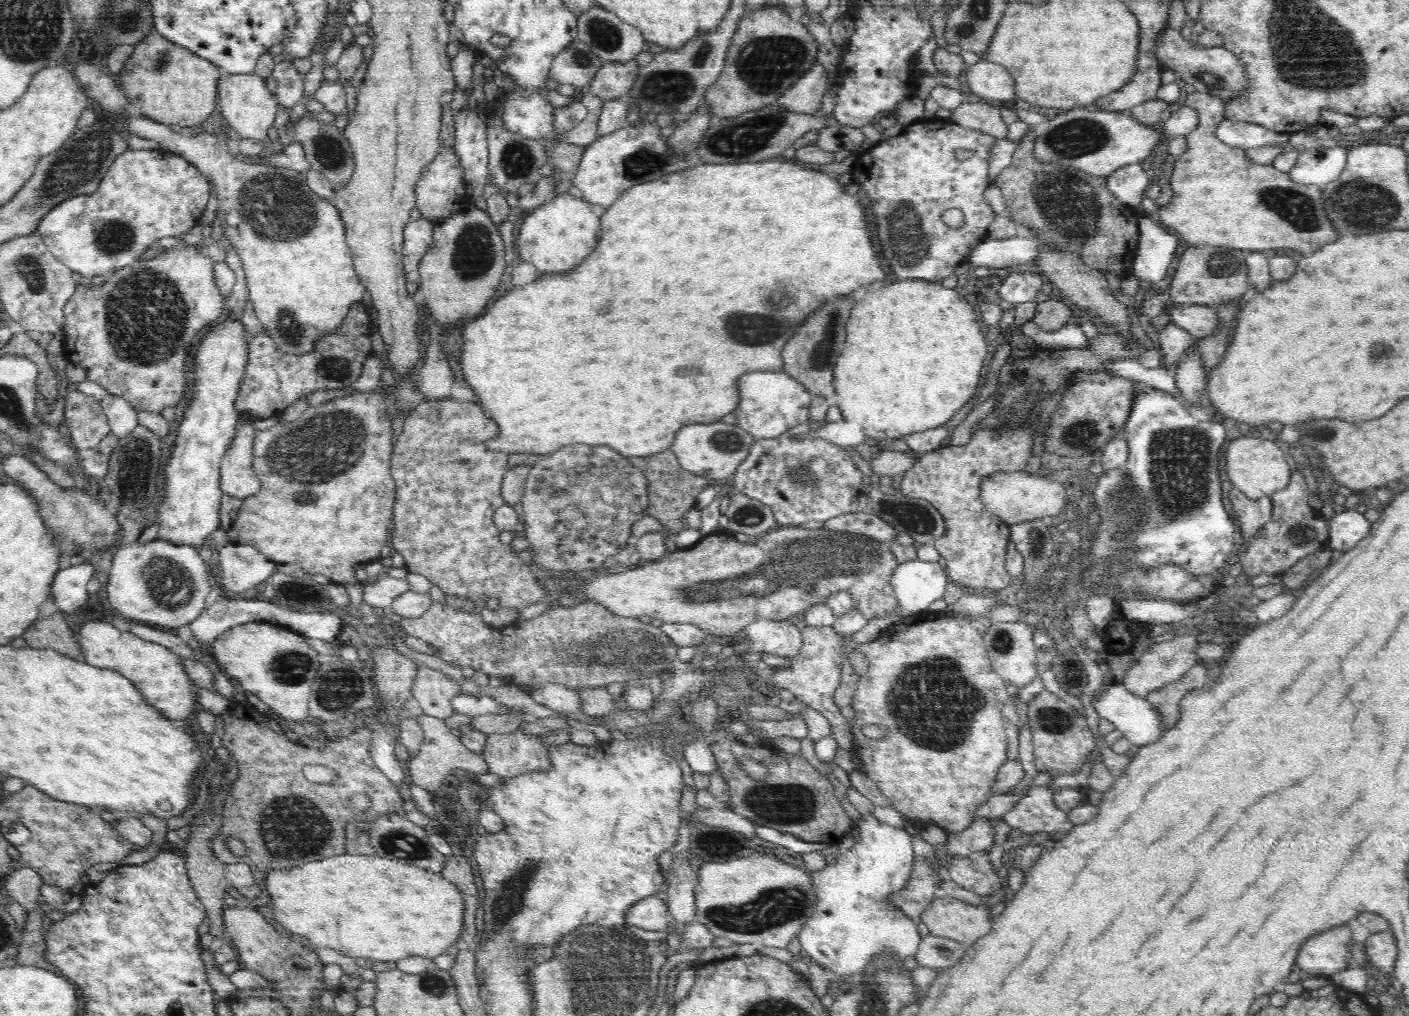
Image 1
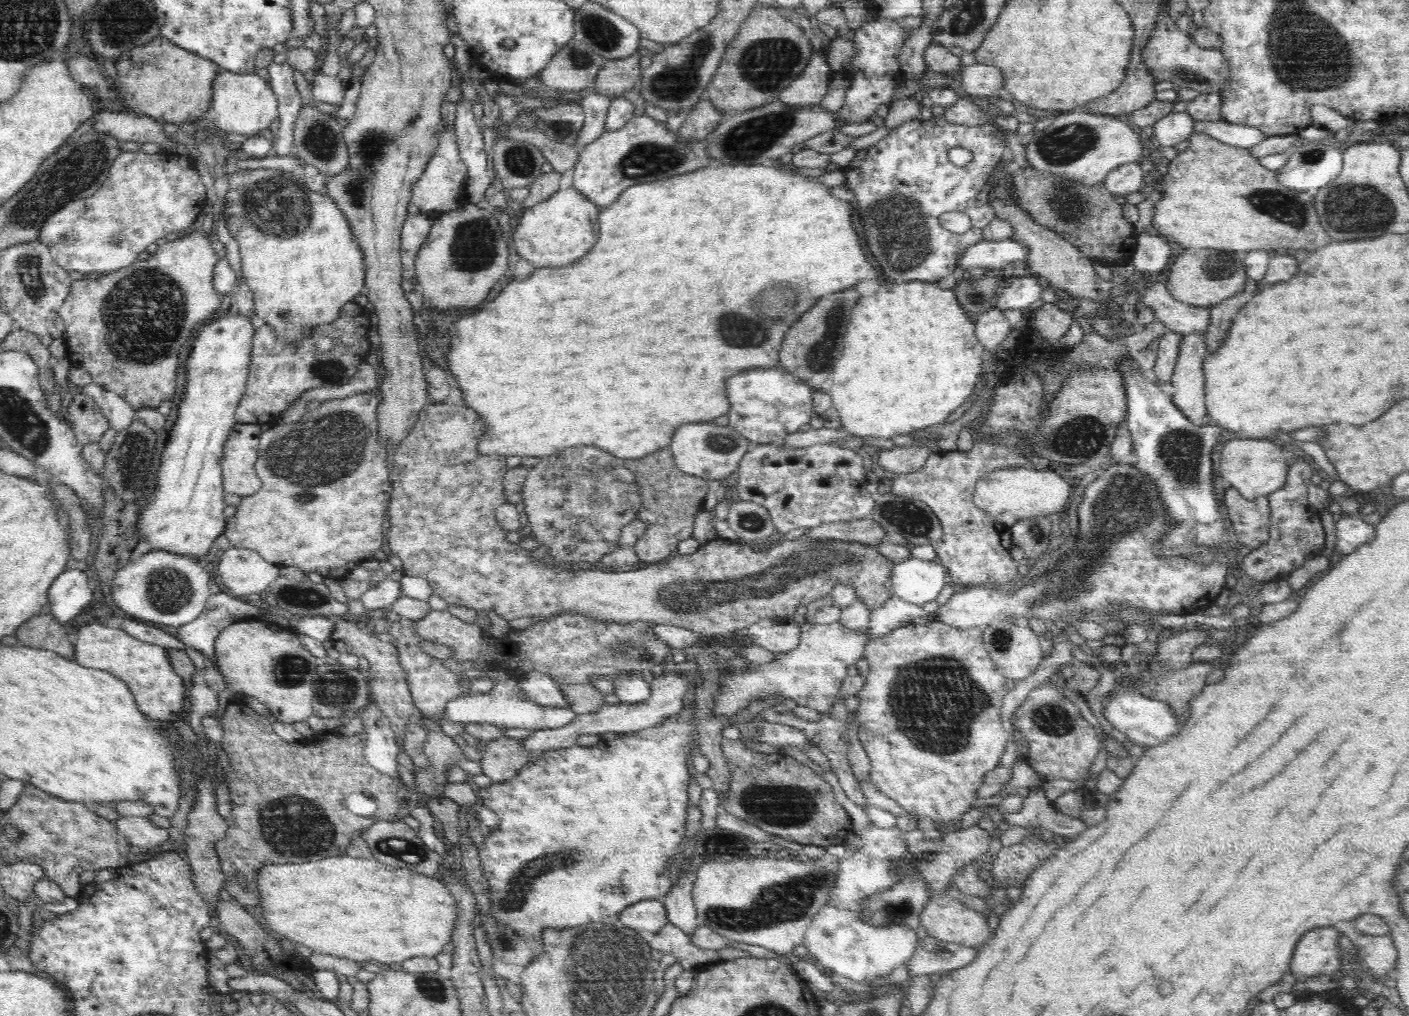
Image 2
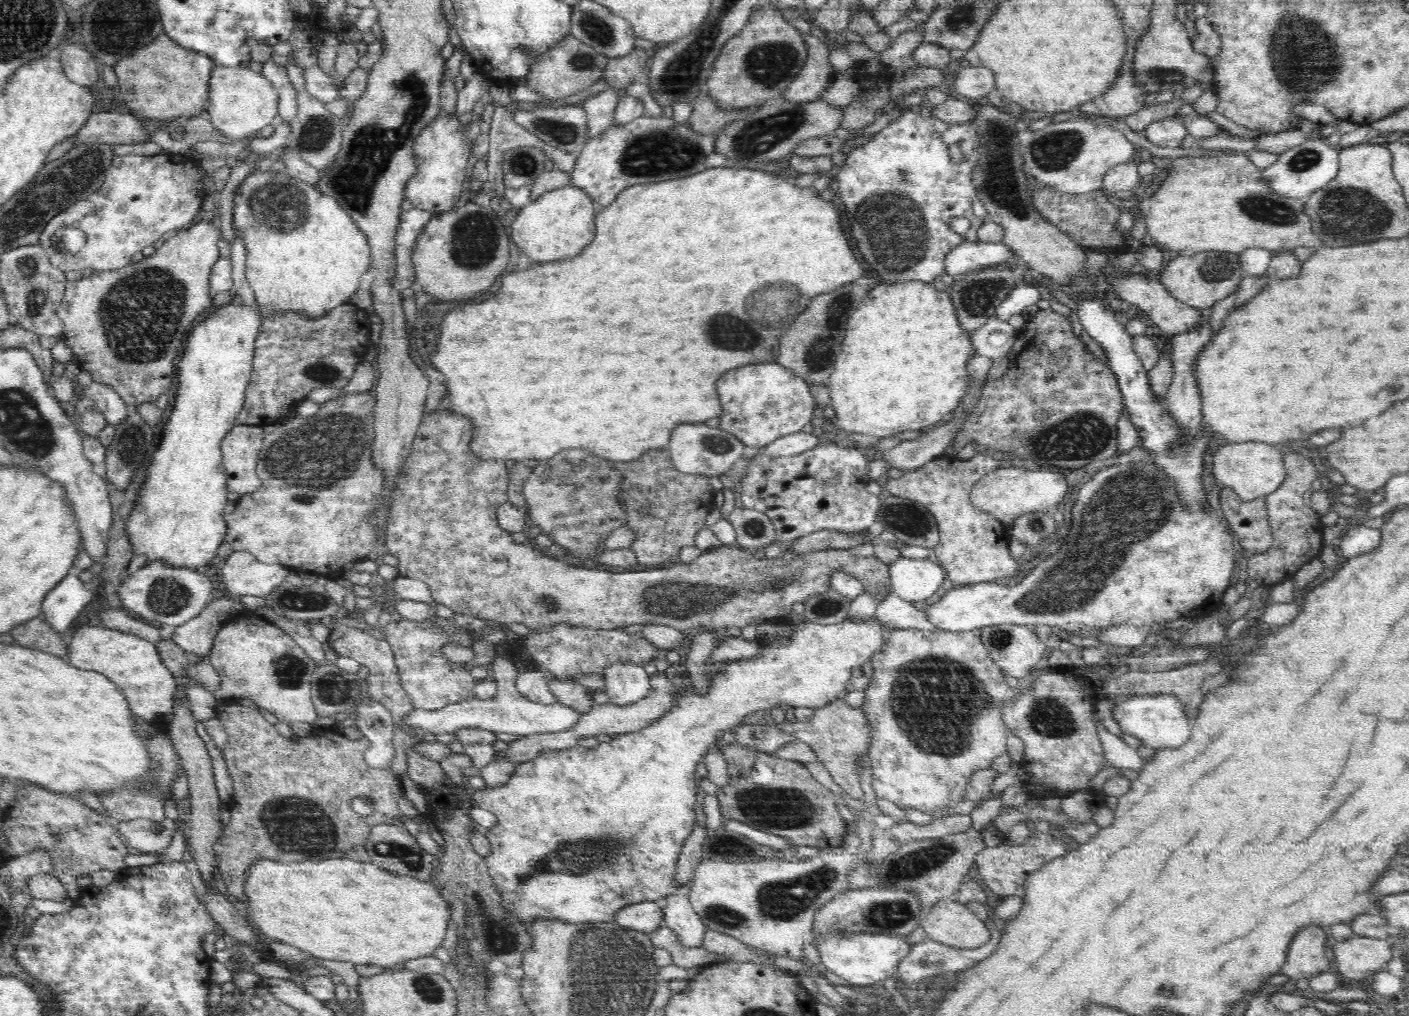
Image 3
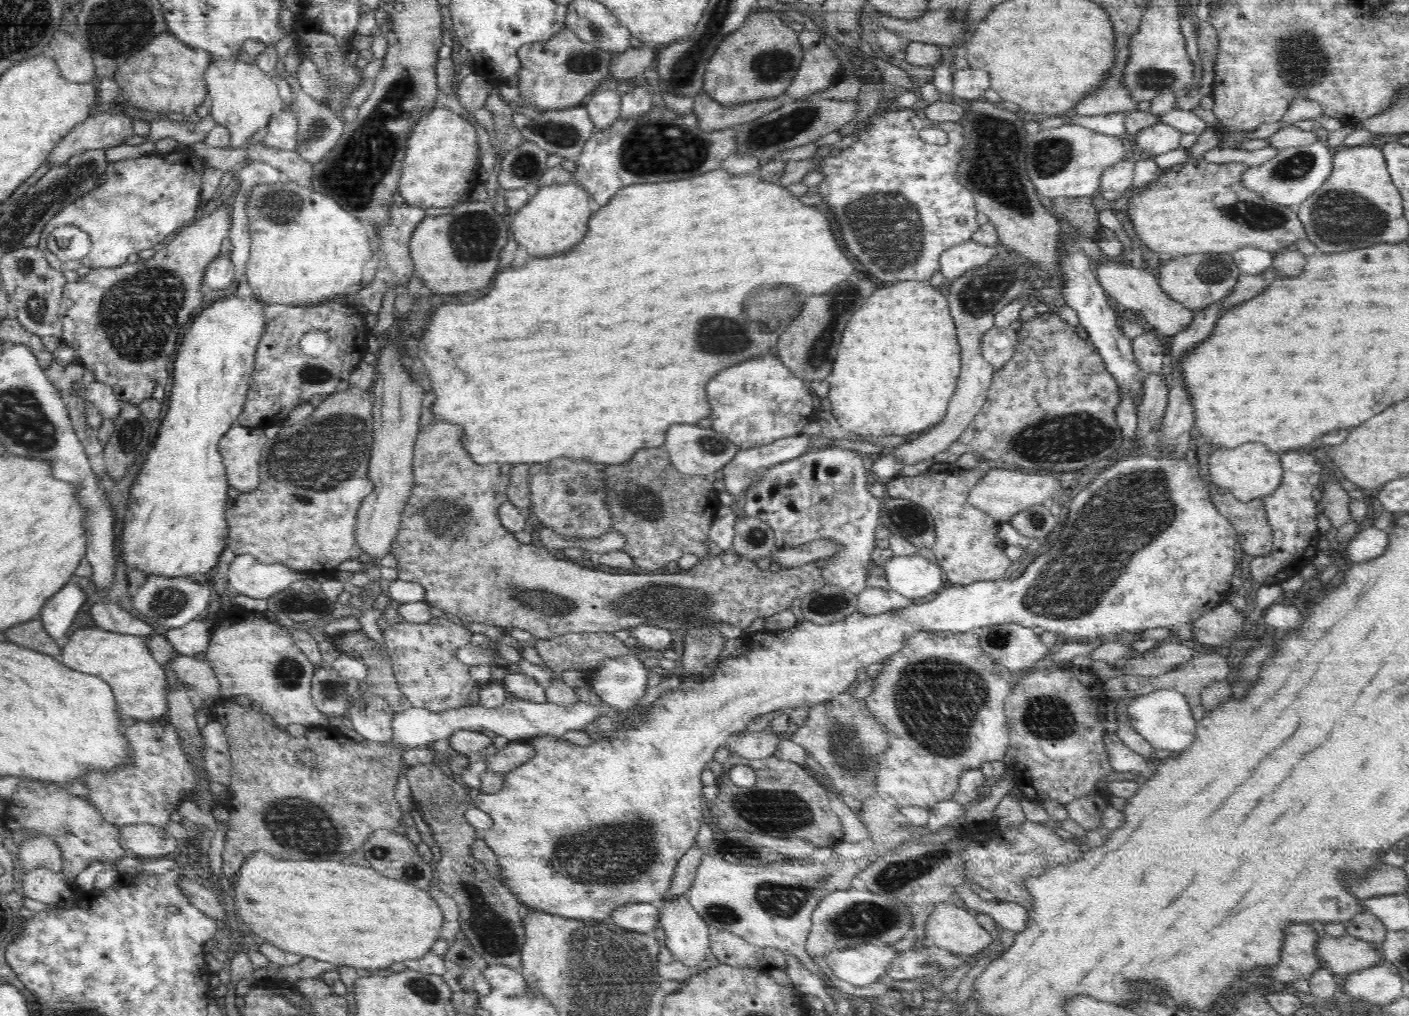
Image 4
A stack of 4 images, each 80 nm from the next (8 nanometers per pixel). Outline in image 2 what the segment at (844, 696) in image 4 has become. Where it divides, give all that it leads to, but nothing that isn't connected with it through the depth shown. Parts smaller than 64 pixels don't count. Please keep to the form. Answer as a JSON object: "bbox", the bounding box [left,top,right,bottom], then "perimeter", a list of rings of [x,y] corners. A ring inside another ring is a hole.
{"bbox":[761,704,867,809],"perimeter":[[[836,704],[831,708],[830,716],[824,715],[822,713],[818,721],[807,721],[794,716],[793,712],[785,711],[784,713],[777,713],[772,708],[771,709],[763,709],[761,712],[761,716],[763,720],[774,724],[783,724],[784,726],[796,728],[804,735],[806,735],[806,739],[809,743],[816,744],[818,749],[822,752],[822,754],[828,757],[828,762],[830,762],[830,766],[832,767],[832,774],[836,776],[842,790],[846,793],[846,797],[850,799],[856,805],[865,809],[867,804],[867,800],[864,797],[862,789],[860,789],[860,785],[855,784],[854,775],[852,774],[852,770],[850,767],[850,762],[847,760],[848,755],[848,746],[850,744],[850,740],[848,737],[848,720],[850,720],[851,714],[848,713],[848,709],[845,705]]]}

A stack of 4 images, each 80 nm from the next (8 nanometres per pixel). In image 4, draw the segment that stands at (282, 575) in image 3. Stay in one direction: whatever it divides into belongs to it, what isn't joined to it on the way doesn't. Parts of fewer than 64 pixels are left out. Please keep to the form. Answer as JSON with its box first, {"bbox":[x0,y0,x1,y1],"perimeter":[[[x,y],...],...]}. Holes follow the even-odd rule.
{"bbox":[227,554,313,598],"perimeter":[[[240,554],[229,565],[227,588],[252,598],[270,598],[272,594],[290,588],[292,582],[304,582],[313,576],[288,568],[281,562],[264,564],[251,554]]]}

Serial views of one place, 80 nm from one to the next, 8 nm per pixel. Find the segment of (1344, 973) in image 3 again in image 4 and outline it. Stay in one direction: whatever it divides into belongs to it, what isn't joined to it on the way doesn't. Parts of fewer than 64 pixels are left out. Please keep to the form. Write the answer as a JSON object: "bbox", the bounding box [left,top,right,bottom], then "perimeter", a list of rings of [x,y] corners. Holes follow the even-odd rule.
{"bbox":[1315,934,1383,978],"perimeter":[[[1344,934],[1340,937],[1319,938],[1315,944],[1315,955],[1335,975],[1345,978],[1356,971],[1382,964],[1383,949],[1382,942],[1371,942]]]}

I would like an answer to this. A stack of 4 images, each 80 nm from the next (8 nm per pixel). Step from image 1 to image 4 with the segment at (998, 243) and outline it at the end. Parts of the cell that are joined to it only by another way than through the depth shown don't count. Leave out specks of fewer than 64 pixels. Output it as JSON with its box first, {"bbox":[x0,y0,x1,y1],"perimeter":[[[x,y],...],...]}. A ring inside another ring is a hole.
{"bbox":[940,239,996,281],"perimeter":[[[970,239],[948,248],[948,251],[940,256],[940,271],[946,279],[954,281],[975,267],[994,261],[996,256],[996,246],[984,246]]]}

